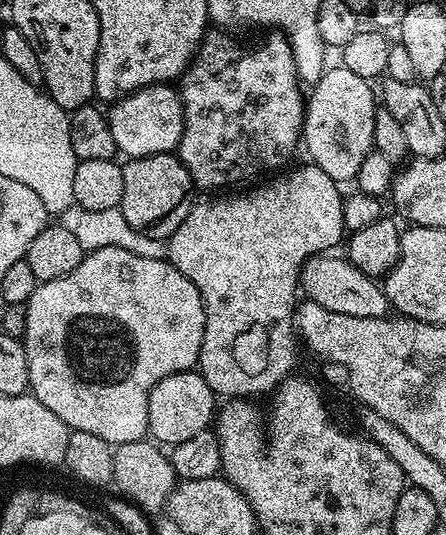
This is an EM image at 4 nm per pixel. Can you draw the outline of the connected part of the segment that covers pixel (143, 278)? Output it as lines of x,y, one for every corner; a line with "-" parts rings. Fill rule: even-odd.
106,247
99,250
91,250
83,257
80,264
76,264
76,268
72,268
72,272
68,272
68,276
60,276
60,280
48,280
47,282
39,282
38,287
32,292
32,296
26,301
26,311
28,312
28,328
24,345
26,348
26,359
28,360
28,376
30,377
29,393
40,400
40,404
44,404
44,408
52,408
52,412
56,412
56,416
60,416
60,420
64,420
64,424
70,427
71,431
79,430
80,432
92,432
92,436
100,436
100,440
109,442
114,446
119,446
125,442
141,442
148,434
148,396
152,392
152,388
156,388
156,384
160,380
164,380
164,376
172,376
181,370
193,370
198,365
198,357
200,356
200,348
204,340
204,328
206,327
206,309
202,303
200,292
196,288
196,284
192,284
192,280
188,280
188,276
184,276
177,268
166,258
162,259
145,259
144,256
133,255
132,252
125,251
124,248

